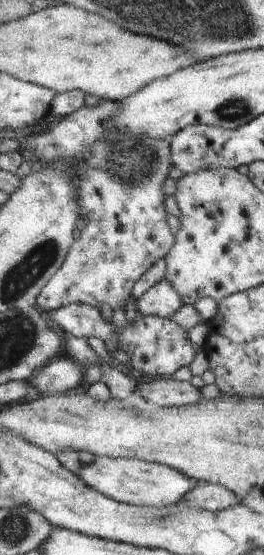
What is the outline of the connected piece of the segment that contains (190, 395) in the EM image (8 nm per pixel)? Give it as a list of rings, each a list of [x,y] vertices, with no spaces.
[[[172,376],[164,379],[146,378],[138,382],[137,390],[148,403],[158,407],[180,407],[200,402],[203,397],[192,383],[176,381]]]

